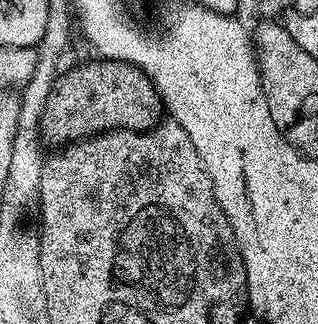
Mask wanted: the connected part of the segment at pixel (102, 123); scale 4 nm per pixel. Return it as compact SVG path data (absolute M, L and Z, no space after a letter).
M92 60L86 65L78 63L68 69L47 95L39 122L41 140L46 146L64 147L113 129L144 133L162 120L161 96L142 69L130 61Z

